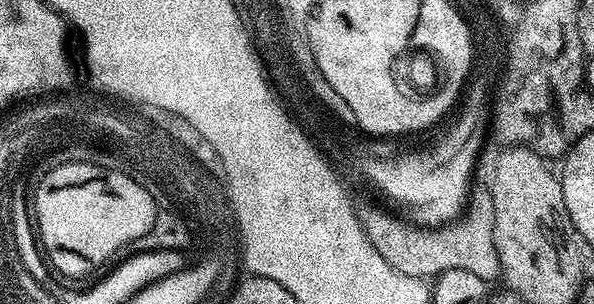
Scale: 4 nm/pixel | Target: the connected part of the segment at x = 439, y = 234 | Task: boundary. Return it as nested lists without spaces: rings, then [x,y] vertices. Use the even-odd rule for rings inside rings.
[[[485,182],[473,184],[464,214],[447,226],[427,229],[411,225],[405,218],[397,219],[386,211],[363,210],[360,218],[376,253],[380,253],[392,269],[408,277],[430,281],[448,269],[468,269],[468,273],[476,273],[476,277],[490,285],[502,274],[496,253],[496,205],[492,205],[492,193]]]

